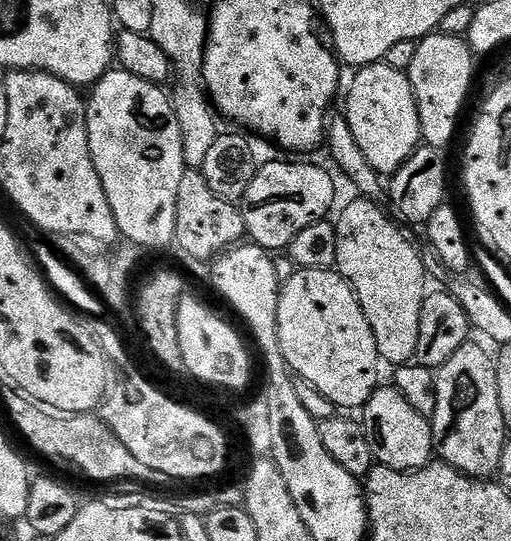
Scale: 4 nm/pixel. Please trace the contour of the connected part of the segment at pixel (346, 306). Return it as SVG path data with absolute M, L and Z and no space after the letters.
M304 268L293 273L290 281L281 285L278 293L278 347L291 373L299 381L314 388L322 397L342 410L361 409L370 401L374 389L379 387L378 364L380 357L376 338L364 318L350 284L336 270Z

